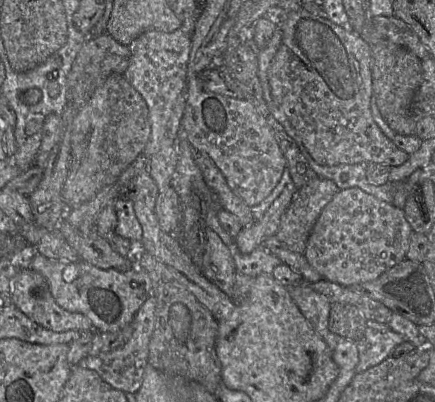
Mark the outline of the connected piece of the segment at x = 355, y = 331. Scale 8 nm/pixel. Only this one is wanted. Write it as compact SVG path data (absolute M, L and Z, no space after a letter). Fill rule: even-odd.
M340 302L331 305L329 329L332 333L358 342L364 336L366 324L367 319L357 307Z

